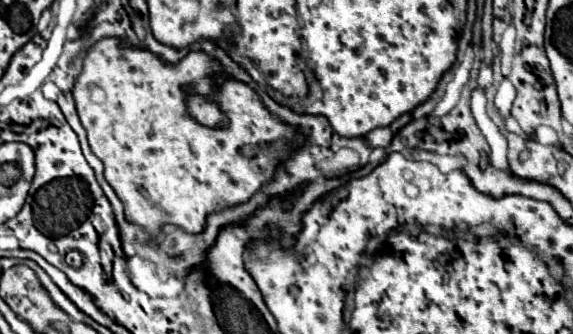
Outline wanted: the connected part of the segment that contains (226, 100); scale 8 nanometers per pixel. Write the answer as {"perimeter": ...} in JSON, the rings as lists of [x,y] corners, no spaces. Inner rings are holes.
{"perimeter":[[[108,37],[98,41],[88,51],[84,69],[72,91],[80,121],[88,133],[90,147],[94,155],[104,163],[106,181],[124,201],[128,221],[142,225],[154,241],[158,239],[160,225],[164,223],[178,225],[188,233],[200,233],[206,225],[208,213],[218,211],[224,205],[238,205],[248,201],[264,183],[274,177],[276,165],[288,159],[288,155],[292,155],[292,151],[300,145],[300,135],[296,129],[270,115],[258,99],[256,91],[234,79],[228,79],[218,89],[218,95],[214,95],[222,111],[228,115],[230,125],[224,129],[198,127],[182,109],[184,99],[178,85],[182,85],[180,79],[188,75],[184,75],[186,71],[180,71],[176,65],[176,77],[170,77],[170,69],[172,65],[166,65],[150,51],[122,49],[118,39]]]}

